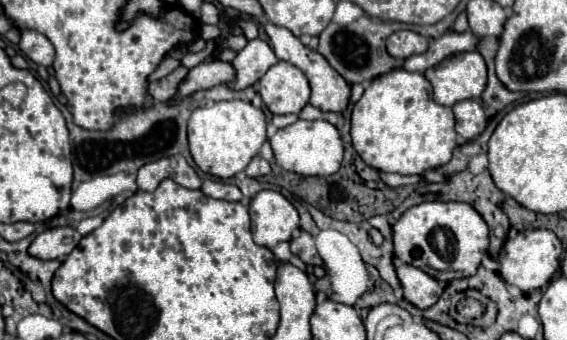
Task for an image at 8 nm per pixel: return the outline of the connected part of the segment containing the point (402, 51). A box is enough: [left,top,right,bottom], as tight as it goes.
[386,30,428,60]

